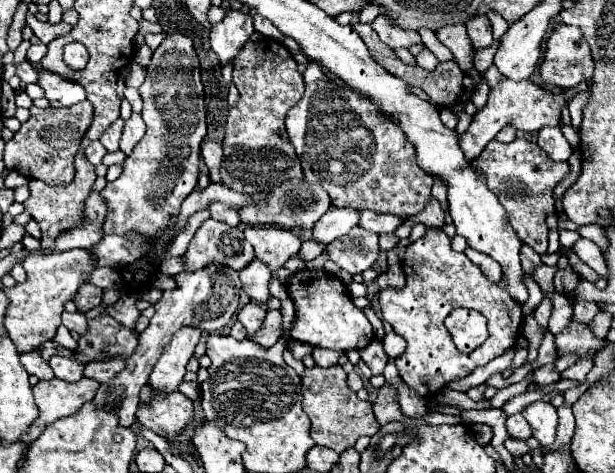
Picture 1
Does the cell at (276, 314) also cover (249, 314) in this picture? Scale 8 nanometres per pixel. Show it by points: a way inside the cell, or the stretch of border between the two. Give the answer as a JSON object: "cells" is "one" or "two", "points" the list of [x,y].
{"cells":"two","points":[[250,339],[251,336],[255,335],[255,332],[258,332],[262,328],[263,320],[266,318],[267,311]]}

